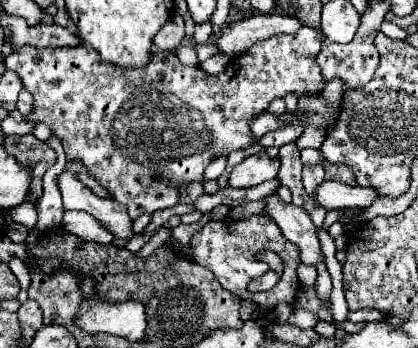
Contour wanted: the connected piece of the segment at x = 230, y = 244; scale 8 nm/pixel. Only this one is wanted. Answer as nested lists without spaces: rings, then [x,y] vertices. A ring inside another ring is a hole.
[[[252,215],[248,219],[208,221],[190,239],[190,249],[194,251],[194,261],[200,263],[202,267],[210,269],[224,289],[232,291],[234,295],[238,295],[244,301],[252,301],[254,305],[258,305],[262,315],[274,311],[280,303],[286,303],[288,307],[294,307],[296,289],[300,287],[298,277],[296,277],[296,267],[300,265],[298,247],[294,247],[294,244],[286,241],[282,231],[278,231],[278,225],[268,215]],[[262,250],[274,251],[280,255],[284,263],[282,277],[280,277],[280,281],[276,283],[274,289],[264,291],[264,293],[250,293],[246,289],[248,281],[259,278],[269,269],[266,263],[256,259],[256,253]]]

